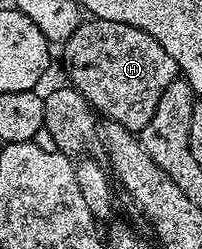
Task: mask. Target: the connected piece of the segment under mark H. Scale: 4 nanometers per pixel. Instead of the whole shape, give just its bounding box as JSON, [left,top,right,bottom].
[63,17,178,132]

